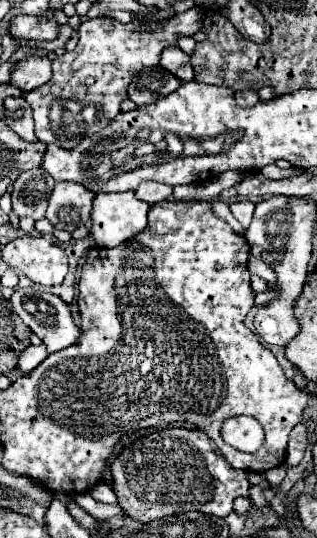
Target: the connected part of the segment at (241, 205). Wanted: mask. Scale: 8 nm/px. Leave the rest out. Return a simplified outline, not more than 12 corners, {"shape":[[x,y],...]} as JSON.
{"shape":[[253,201],[229,203],[233,217],[247,229],[251,223]]}

